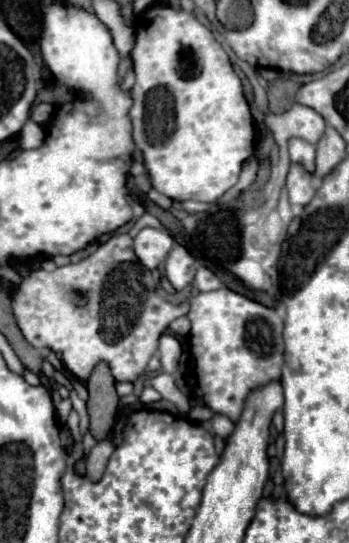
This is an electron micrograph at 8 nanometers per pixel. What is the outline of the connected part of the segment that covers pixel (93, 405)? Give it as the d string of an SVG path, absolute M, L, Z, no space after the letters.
M98 364L86 382L88 388L88 416L90 434L96 440L104 440L114 426L114 414L118 408L118 396L114 390L114 378L106 364Z

